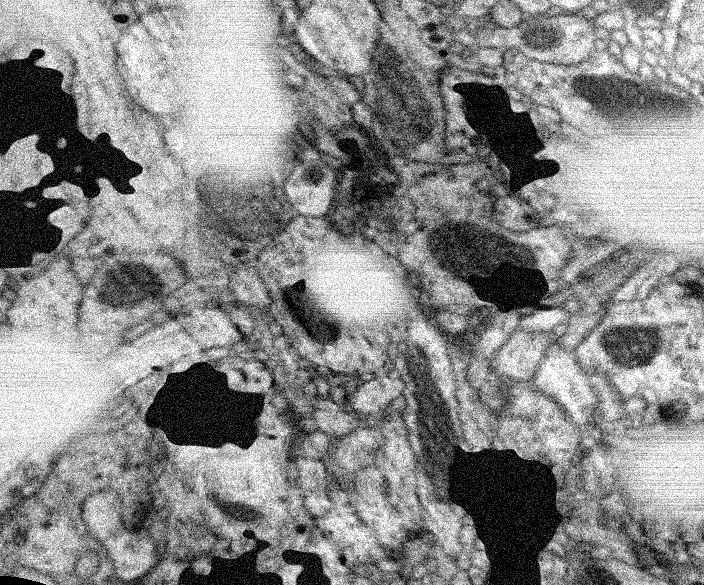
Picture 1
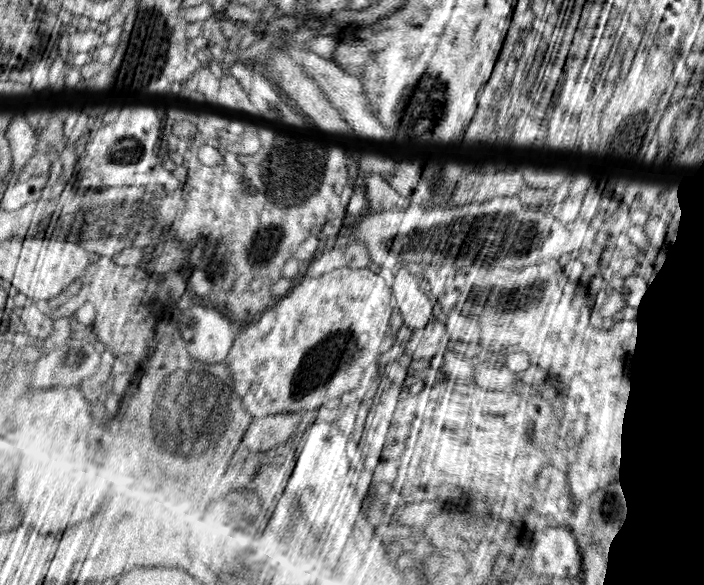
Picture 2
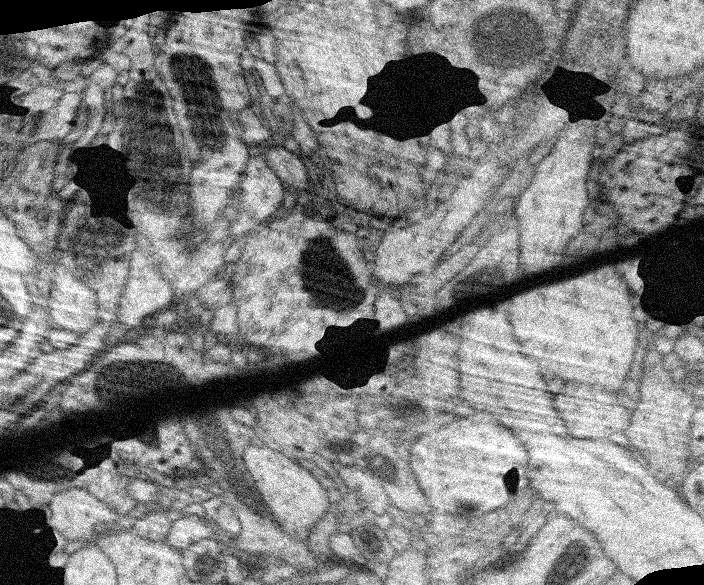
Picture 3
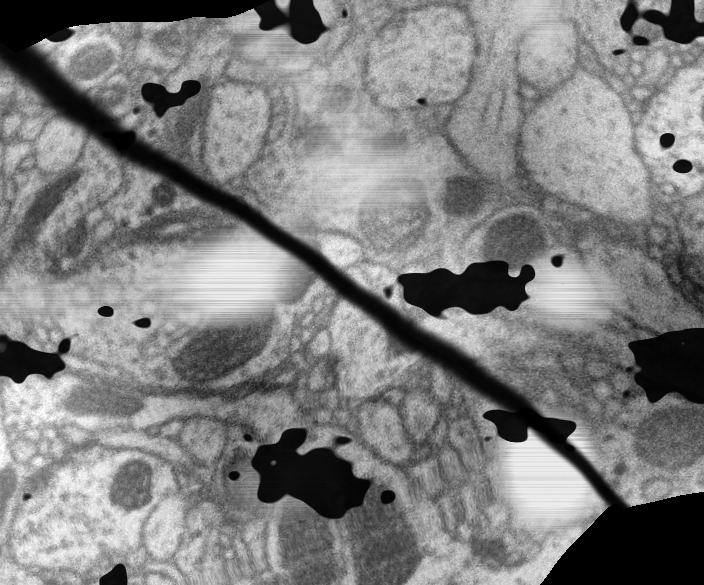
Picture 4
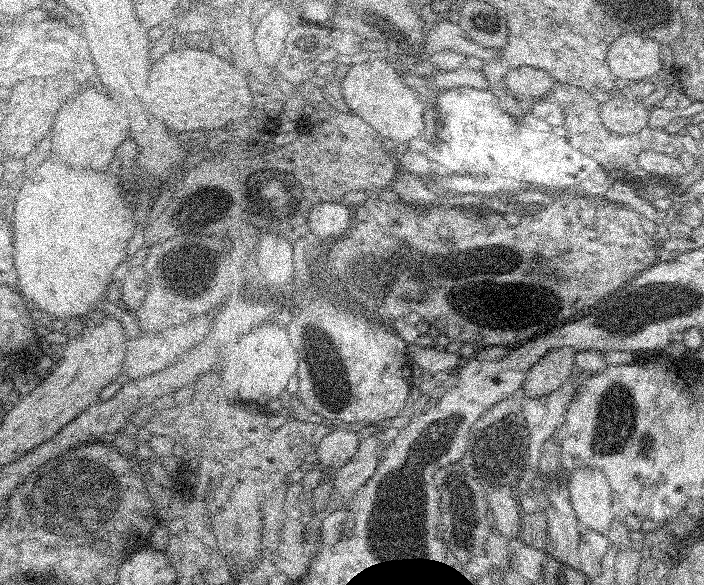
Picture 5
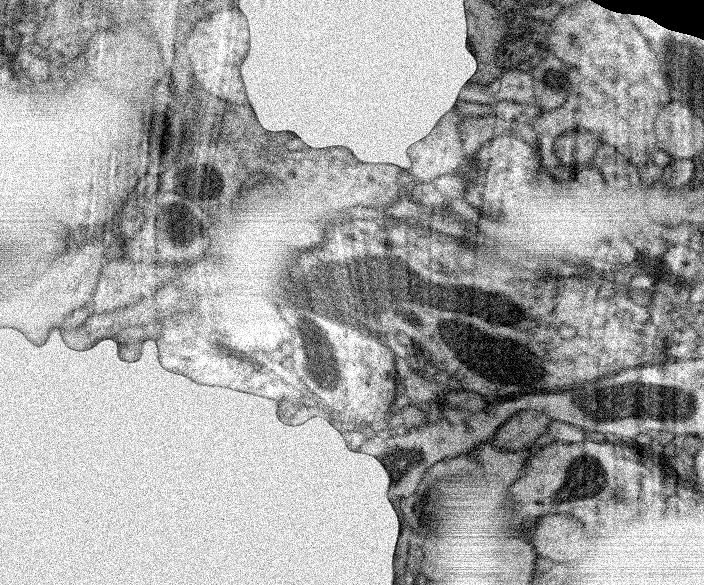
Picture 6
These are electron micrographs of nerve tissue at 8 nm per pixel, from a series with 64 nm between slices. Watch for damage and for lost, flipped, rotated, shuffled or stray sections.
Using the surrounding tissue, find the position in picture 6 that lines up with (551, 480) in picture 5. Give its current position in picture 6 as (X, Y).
(506, 525)

